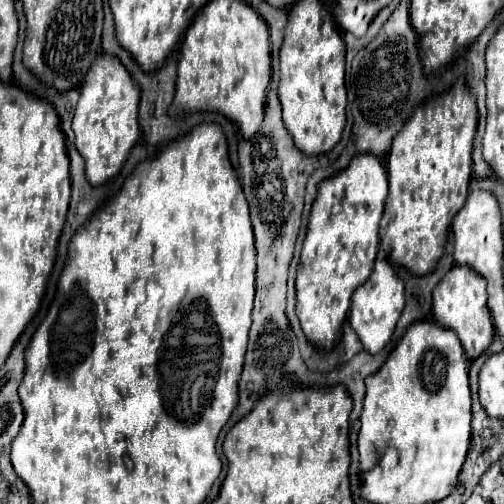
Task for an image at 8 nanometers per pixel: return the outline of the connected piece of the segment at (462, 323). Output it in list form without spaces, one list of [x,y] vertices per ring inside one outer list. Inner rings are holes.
[[[454,265],[444,275],[444,279],[436,285],[436,289],[432,293],[432,315],[434,315],[436,323],[458,333],[468,359],[474,359],[480,353],[484,353],[494,337],[494,323],[492,323],[490,309],[486,305],[486,301],[488,301],[486,287],[488,285],[484,283],[484,279],[480,275],[476,275],[476,271],[472,271],[472,267]]]

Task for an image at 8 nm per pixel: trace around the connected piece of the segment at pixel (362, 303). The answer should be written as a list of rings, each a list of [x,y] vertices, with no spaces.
[[[378,257],[368,281],[354,291],[348,317],[352,329],[356,331],[368,353],[378,353],[390,341],[402,309],[404,309],[404,283],[400,277],[396,277],[390,263],[384,257]]]

